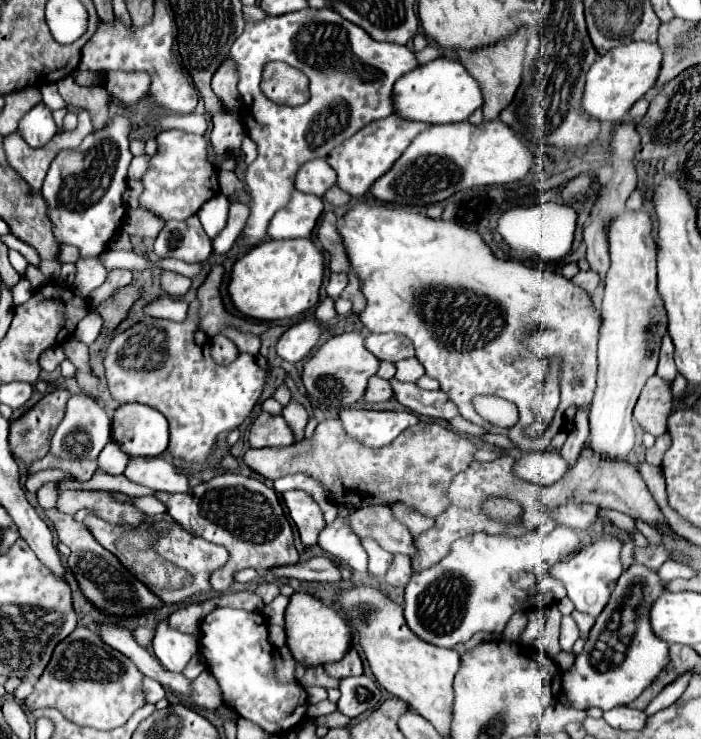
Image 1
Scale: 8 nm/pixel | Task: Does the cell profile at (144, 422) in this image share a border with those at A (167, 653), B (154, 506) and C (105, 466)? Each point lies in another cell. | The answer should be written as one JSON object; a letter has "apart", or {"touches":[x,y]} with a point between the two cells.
{"A":"apart","B":"apart","C":{"touches":[120,448]}}

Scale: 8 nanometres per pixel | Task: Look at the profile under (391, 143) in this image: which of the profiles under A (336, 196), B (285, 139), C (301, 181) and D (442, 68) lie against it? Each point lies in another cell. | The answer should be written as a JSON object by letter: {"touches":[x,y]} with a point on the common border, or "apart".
{"A":{"touches":[343,191]},"B":{"touches":[357,131]},"C":{"touches":[333,169]},"D":{"touches":[410,119]}}

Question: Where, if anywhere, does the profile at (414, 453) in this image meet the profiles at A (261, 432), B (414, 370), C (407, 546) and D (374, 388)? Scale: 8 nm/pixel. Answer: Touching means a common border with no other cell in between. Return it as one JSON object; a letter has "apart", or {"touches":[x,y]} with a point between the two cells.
{"A":{"touches":[272,446]},"B":"apart","C":{"touches":[374,504]},"D":"apart"}

